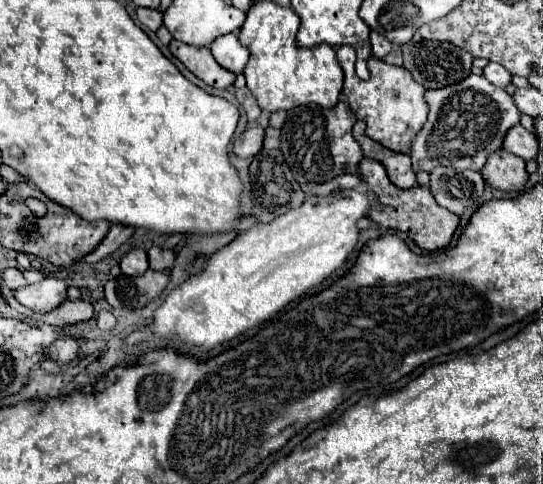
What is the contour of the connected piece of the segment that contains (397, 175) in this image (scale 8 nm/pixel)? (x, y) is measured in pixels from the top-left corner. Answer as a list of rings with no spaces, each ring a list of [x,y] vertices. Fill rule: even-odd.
[[[356,121],[352,133],[354,133],[354,139],[360,143],[362,151],[366,157],[370,159],[376,159],[380,161],[386,171],[388,171],[388,177],[390,181],[400,187],[400,189],[410,189],[416,185],[416,173],[412,169],[412,163],[410,163],[410,157],[408,155],[402,155],[402,153],[394,153],[390,149],[386,149],[384,145],[372,141],[370,137],[366,137],[364,133],[366,129],[366,123],[364,121]]]

